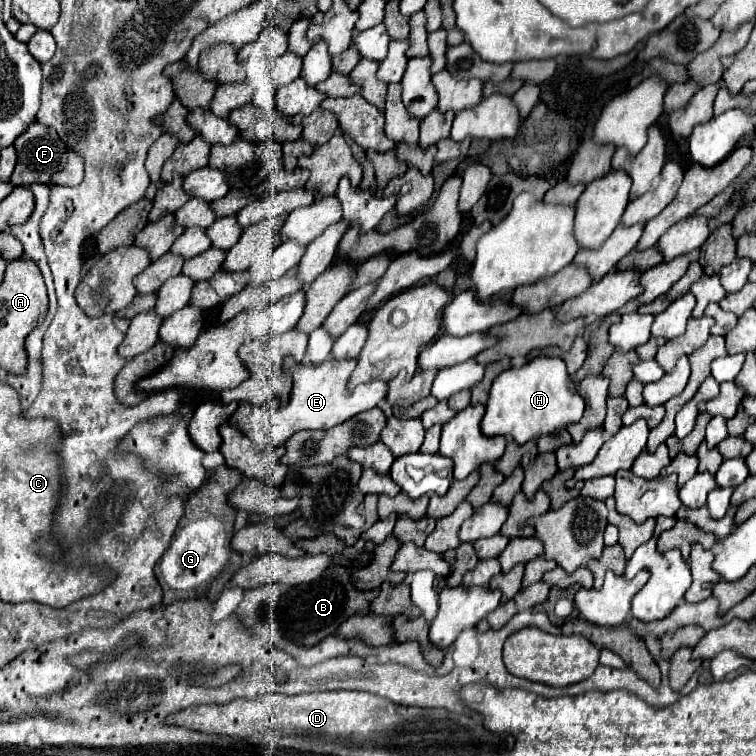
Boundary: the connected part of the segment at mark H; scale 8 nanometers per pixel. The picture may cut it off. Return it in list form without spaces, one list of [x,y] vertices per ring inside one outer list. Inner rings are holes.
[[[540,356],[528,360],[520,368],[508,368],[500,372],[490,388],[486,414],[482,420],[482,432],[486,436],[502,434],[518,444],[536,440],[544,434],[552,434],[558,428],[578,422],[584,412],[584,400],[578,394],[578,386],[566,372],[566,364],[560,358]]]

